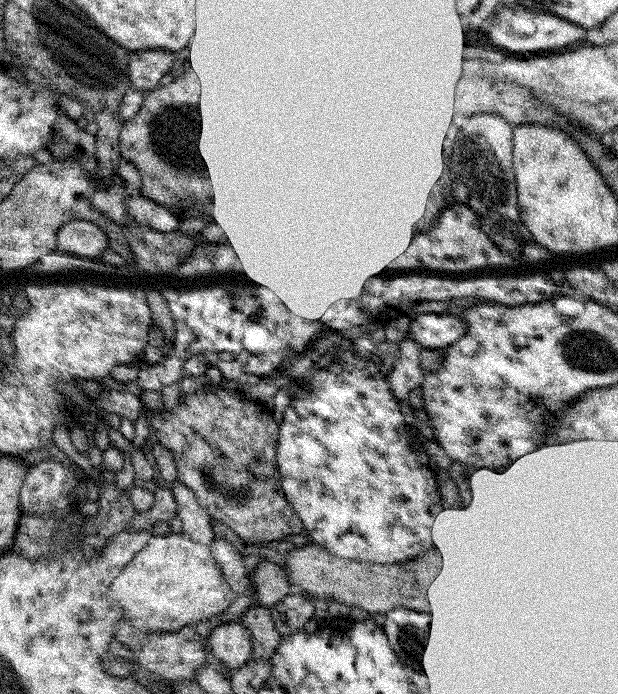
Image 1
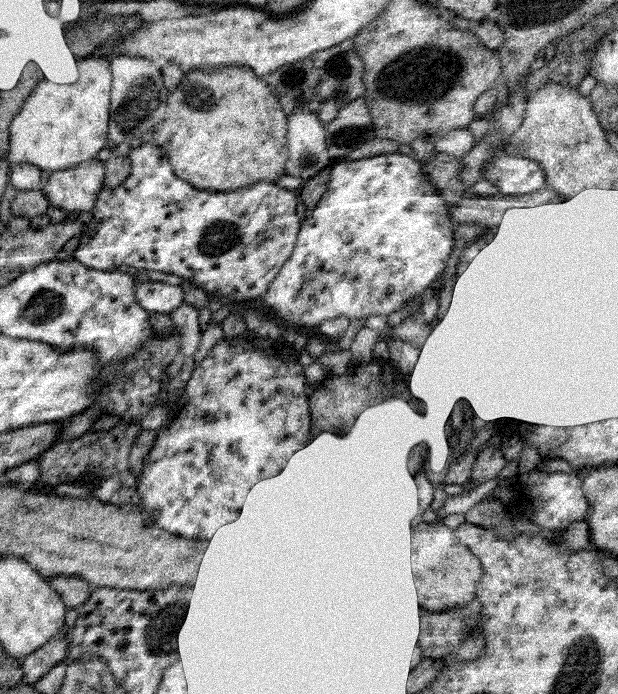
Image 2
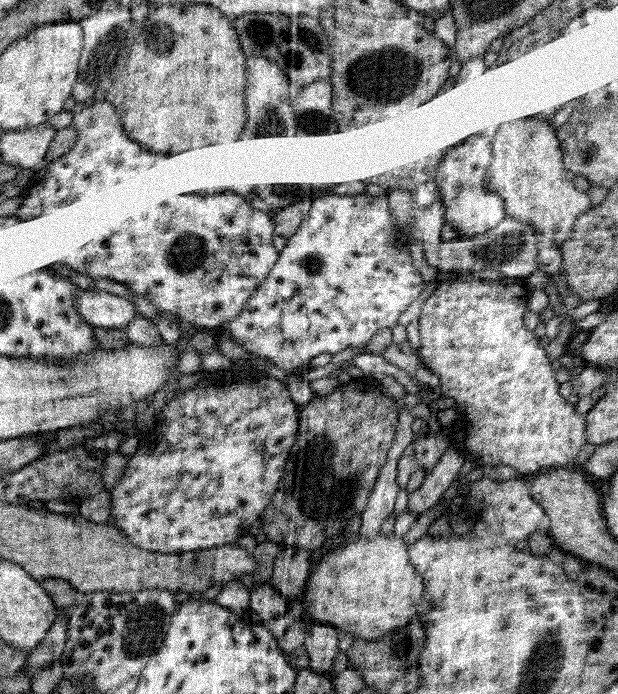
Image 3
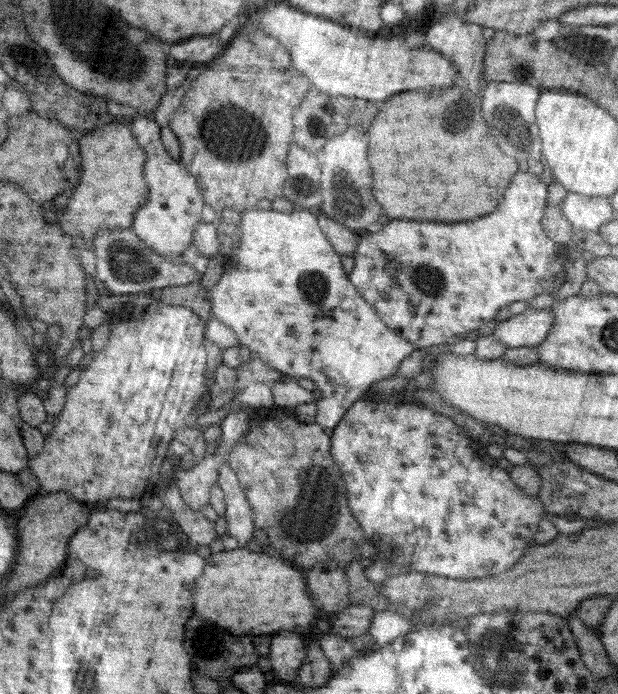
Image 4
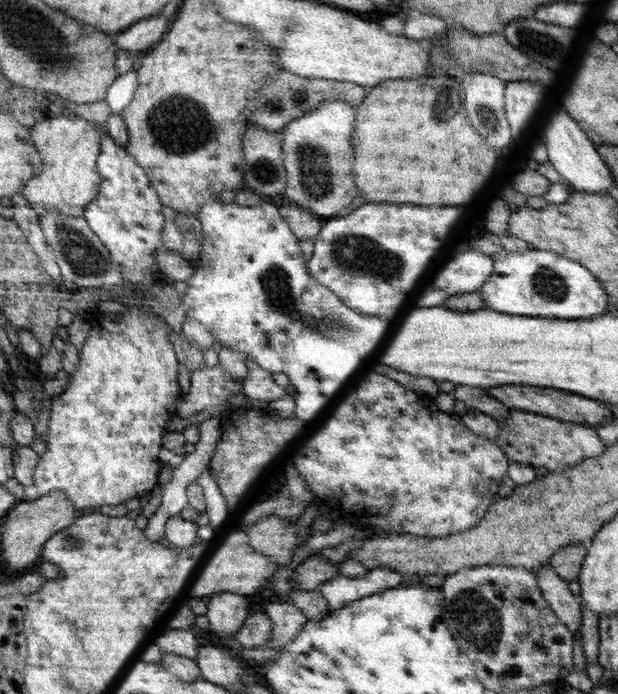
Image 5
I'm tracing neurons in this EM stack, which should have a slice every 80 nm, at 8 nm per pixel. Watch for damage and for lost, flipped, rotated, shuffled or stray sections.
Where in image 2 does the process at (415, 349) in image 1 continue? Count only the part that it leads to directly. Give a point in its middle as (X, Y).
(185, 318)

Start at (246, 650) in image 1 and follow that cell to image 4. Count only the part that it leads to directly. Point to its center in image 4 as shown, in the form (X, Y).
(286, 655)

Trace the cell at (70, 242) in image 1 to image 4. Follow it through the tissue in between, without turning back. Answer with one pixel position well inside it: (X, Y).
(176, 206)

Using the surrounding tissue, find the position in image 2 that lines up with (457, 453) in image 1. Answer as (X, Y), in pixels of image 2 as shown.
(142, 416)

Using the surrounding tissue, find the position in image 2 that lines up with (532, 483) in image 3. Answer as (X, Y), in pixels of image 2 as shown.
(580, 474)

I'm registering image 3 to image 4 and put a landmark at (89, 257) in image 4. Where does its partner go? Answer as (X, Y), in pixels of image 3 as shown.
(552, 239)

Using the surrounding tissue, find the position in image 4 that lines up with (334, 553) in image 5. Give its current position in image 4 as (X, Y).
(381, 588)

